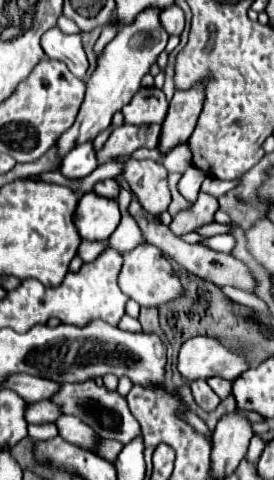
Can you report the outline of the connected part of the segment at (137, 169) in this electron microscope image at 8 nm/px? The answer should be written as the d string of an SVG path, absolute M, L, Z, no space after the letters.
M126 161L126 171L122 175L136 197L140 199L142 207L152 213L160 215L168 209L170 203L170 189L168 189L168 171L162 163L156 161Z

